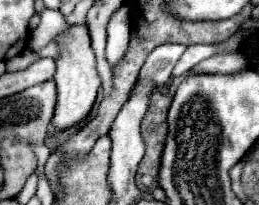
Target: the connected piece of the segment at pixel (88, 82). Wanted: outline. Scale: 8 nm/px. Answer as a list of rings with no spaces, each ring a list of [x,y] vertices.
[[[78,24],[68,28],[64,34],[56,38],[56,44],[62,48],[62,52],[60,52],[60,58],[56,60],[56,74],[54,74],[58,98],[56,98],[56,108],[52,116],[52,126],[56,128],[56,132],[64,132],[80,124],[90,114],[100,88],[100,76],[96,72],[96,58],[90,46],[90,36],[86,26]]]

